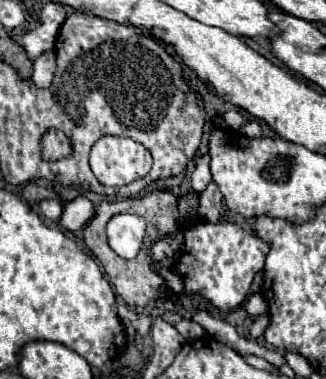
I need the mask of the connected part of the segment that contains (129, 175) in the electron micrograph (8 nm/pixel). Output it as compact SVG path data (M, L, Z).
M103 136L91 150L91 168L105 186L125 186L145 176L151 164L151 154L123 136Z

